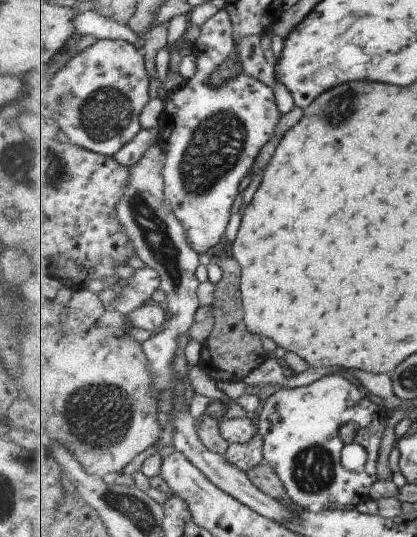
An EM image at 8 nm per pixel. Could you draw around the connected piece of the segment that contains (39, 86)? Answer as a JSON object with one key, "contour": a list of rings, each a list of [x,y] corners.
{"contour":[[[126,40],[96,41],[91,47],[71,58],[67,64],[59,63],[47,77],[30,80],[26,91],[30,96],[62,96],[66,110],[60,114],[58,122],[62,124],[63,139],[71,145],[80,146],[106,157],[116,156],[124,146],[129,145],[141,133],[140,114],[146,108],[146,104],[152,100],[146,58],[142,51],[134,48],[134,44]]]}

